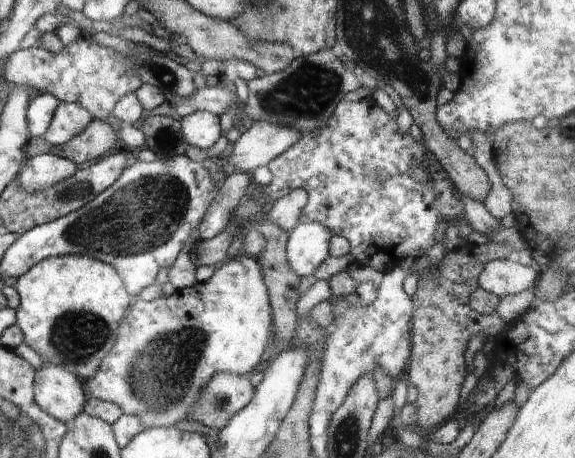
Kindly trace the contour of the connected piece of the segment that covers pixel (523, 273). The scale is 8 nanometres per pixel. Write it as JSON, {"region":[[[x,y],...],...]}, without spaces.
{"region":[[[496,259],[487,262],[478,285],[498,298],[504,298],[529,289],[539,276],[540,269],[535,265],[524,266],[517,259]]]}

